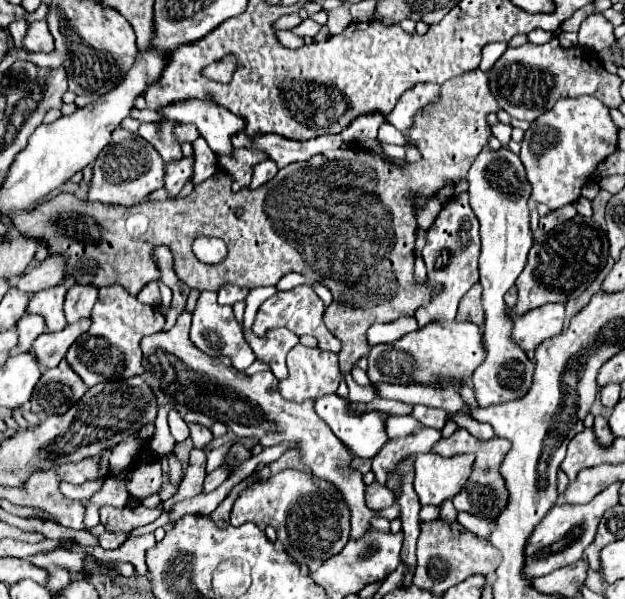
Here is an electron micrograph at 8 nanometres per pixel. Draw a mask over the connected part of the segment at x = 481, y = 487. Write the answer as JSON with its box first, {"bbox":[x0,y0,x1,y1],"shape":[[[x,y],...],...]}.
{"bbox":[444,429,510,521],"shape":[[[458,429],[454,435],[456,437],[444,439],[444,445],[452,447],[452,441],[454,441],[454,447],[462,447],[462,453],[474,453],[476,461],[474,461],[472,477],[466,481],[464,489],[452,499],[452,503],[454,503],[456,511],[466,511],[470,515],[494,521],[498,517],[498,513],[506,507],[508,493],[506,493],[506,483],[500,477],[500,463],[502,463],[504,455],[510,451],[510,441],[500,439],[500,437],[494,437],[490,441],[480,441],[480,439],[474,439],[466,429]]]}

